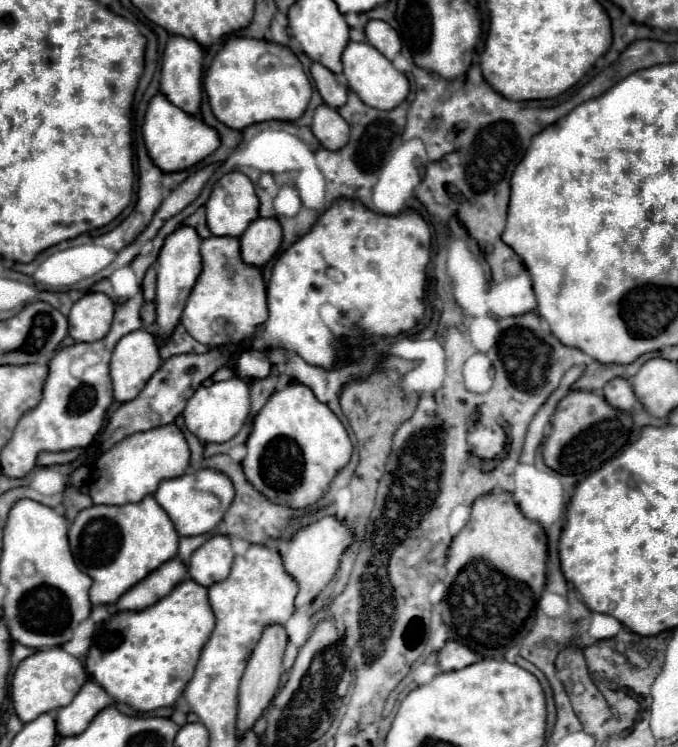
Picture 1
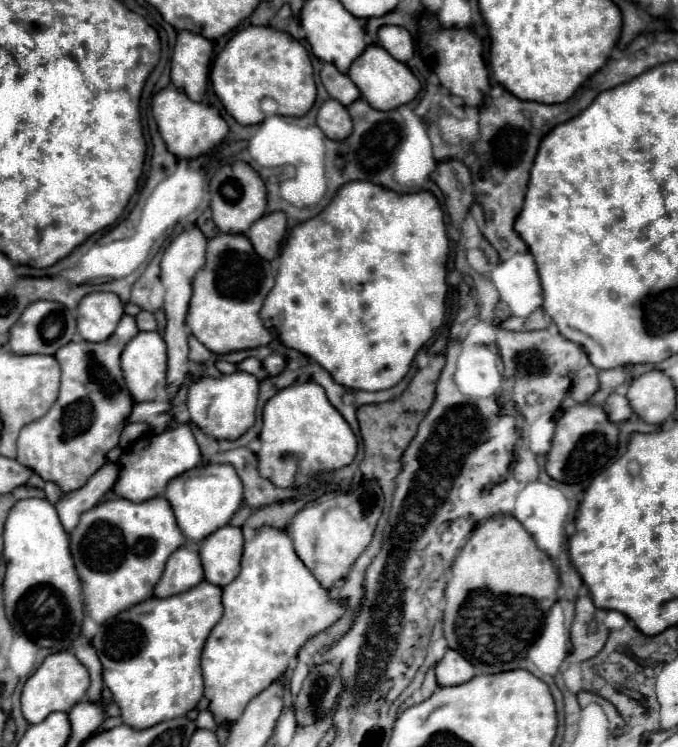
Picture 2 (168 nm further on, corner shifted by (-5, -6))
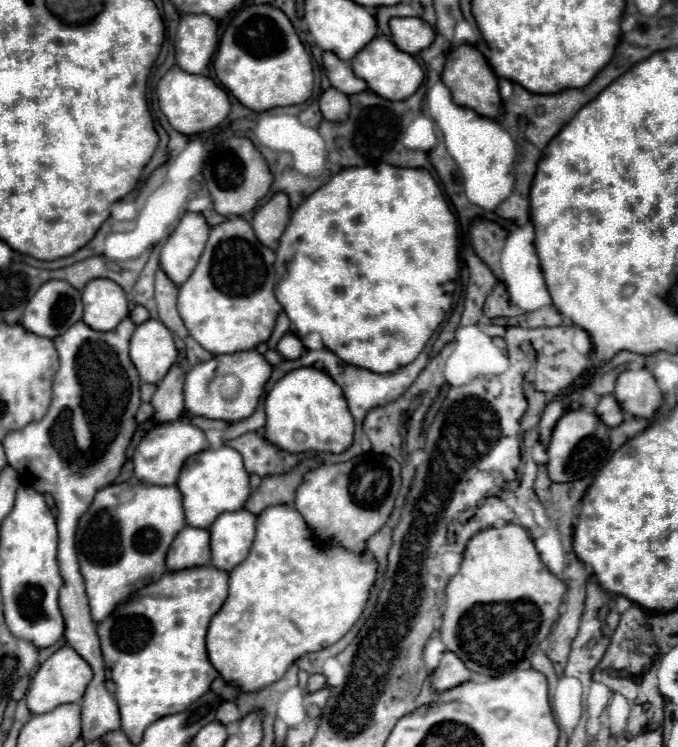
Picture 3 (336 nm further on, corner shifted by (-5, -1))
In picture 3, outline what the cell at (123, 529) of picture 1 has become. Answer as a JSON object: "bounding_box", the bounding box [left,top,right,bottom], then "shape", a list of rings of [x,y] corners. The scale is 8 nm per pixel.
{"bounding_box":[76,478,186,622],"shape":[[[130,478],[124,484],[110,484],[96,492],[90,508],[78,522],[76,530],[76,550],[80,560],[80,574],[84,576],[86,594],[90,600],[92,620],[102,622],[122,600],[126,600],[136,590],[158,580],[166,566],[164,558],[174,540],[174,536],[186,526],[182,512],[182,494],[176,486],[144,486]]]}

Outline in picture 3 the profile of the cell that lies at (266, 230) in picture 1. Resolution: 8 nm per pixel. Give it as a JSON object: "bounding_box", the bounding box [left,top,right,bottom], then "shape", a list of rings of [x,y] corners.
{"bounding_box":[252,192,290,250],"shape":[[[278,192],[270,202],[266,202],[264,206],[260,206],[252,218],[252,228],[254,234],[258,236],[258,240],[270,248],[276,250],[278,248],[278,240],[288,224],[290,218],[290,204],[288,204],[288,196]]]}

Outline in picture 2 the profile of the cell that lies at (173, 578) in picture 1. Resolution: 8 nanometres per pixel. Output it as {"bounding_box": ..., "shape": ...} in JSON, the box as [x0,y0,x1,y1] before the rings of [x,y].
{"bounding_box":[154,545,204,597],"shape":[[[182,545],[182,549],[176,549],[170,555],[170,561],[166,563],[166,569],[154,589],[154,595],[172,597],[176,593],[182,593],[198,585],[202,579],[204,579],[204,573],[202,573],[200,555]]]}

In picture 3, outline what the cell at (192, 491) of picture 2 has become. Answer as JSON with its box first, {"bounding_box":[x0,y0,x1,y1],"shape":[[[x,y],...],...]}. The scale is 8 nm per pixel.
{"bounding_box":[176,446,250,528],"shape":[[[226,446],[218,450],[198,452],[198,456],[186,460],[176,486],[182,492],[186,524],[194,528],[210,528],[210,524],[222,512],[242,510],[250,496],[248,472],[242,468],[242,456],[238,456],[234,448],[226,448]]]}

